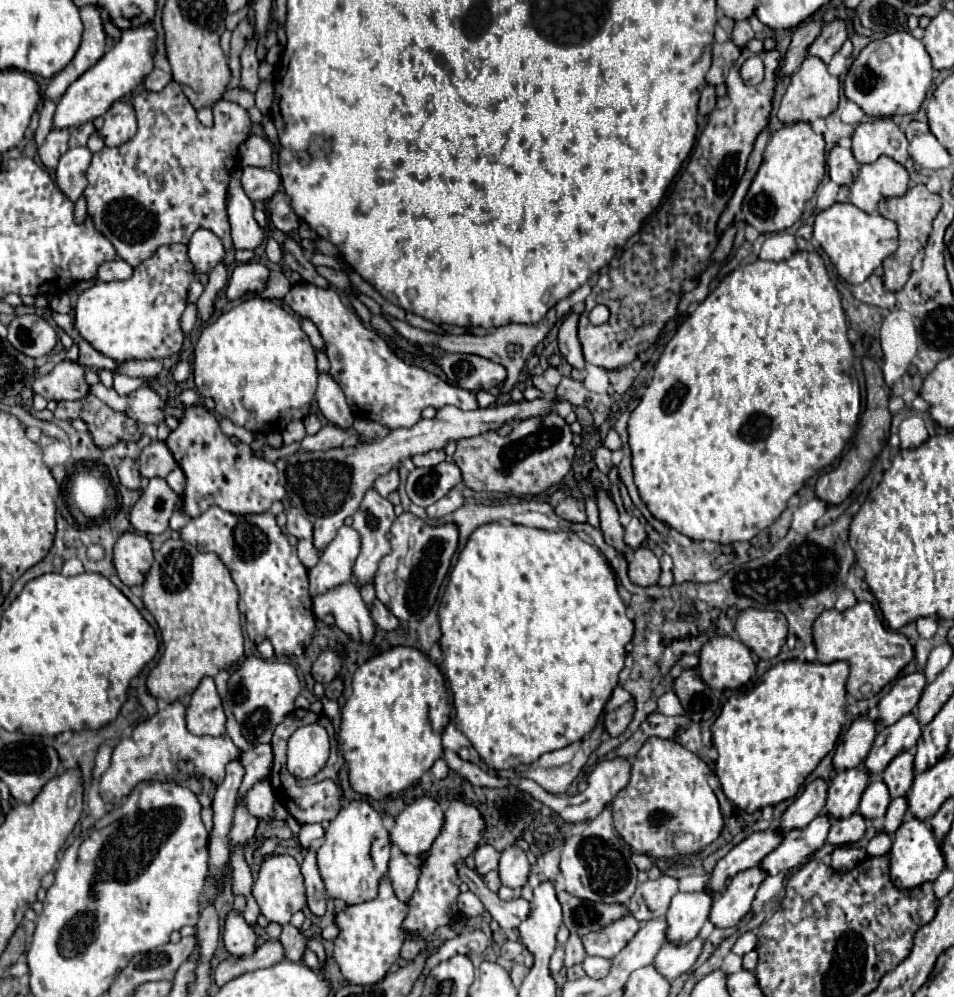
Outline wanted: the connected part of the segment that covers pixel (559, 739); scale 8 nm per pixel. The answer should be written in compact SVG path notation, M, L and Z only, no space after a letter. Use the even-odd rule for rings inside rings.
M483 524L479 526L471 538L465 550L461 552L447 584L447 592L439 610L439 620L441 620L441 650L445 656L445 662L441 666L451 694L453 694L453 704L455 704L455 726L469 738L473 748L479 752L483 762L493 768L493 770L509 770L515 768L517 764L531 764L539 756L561 750L573 742L583 740L585 734L589 734L607 700L611 698L611 692L615 690L619 682L619 674L625 664L625 644L633 638L633 622L625 614L625 604L619 598L617 592L617 582L613 572L609 570L603 554L583 542L575 532L549 532L549 530L537 530L537 528L527 528L519 524Z

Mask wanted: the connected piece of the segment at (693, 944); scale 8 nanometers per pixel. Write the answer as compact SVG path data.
M699 938L691 940L689 944L685 944L681 948L677 948L677 946L673 946L673 944L667 942L659 950L659 954L655 956L653 966L667 980L675 980L675 978L679 978L681 974L685 974L695 964L697 956L701 954L701 948L703 948L703 944L701 944Z

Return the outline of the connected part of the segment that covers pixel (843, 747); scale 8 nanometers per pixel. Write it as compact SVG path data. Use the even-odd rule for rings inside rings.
M857 718L851 728L847 730L847 734L843 736L843 742L835 748L833 754L833 770L849 770L849 768L857 768L861 766L861 762L865 760L873 740L877 734L877 722L869 720L869 718Z

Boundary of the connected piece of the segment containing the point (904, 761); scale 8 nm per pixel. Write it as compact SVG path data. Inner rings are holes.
M901 752L899 756L895 756L883 770L883 782L887 784L891 798L907 796L913 784L913 776L913 756L909 752Z

